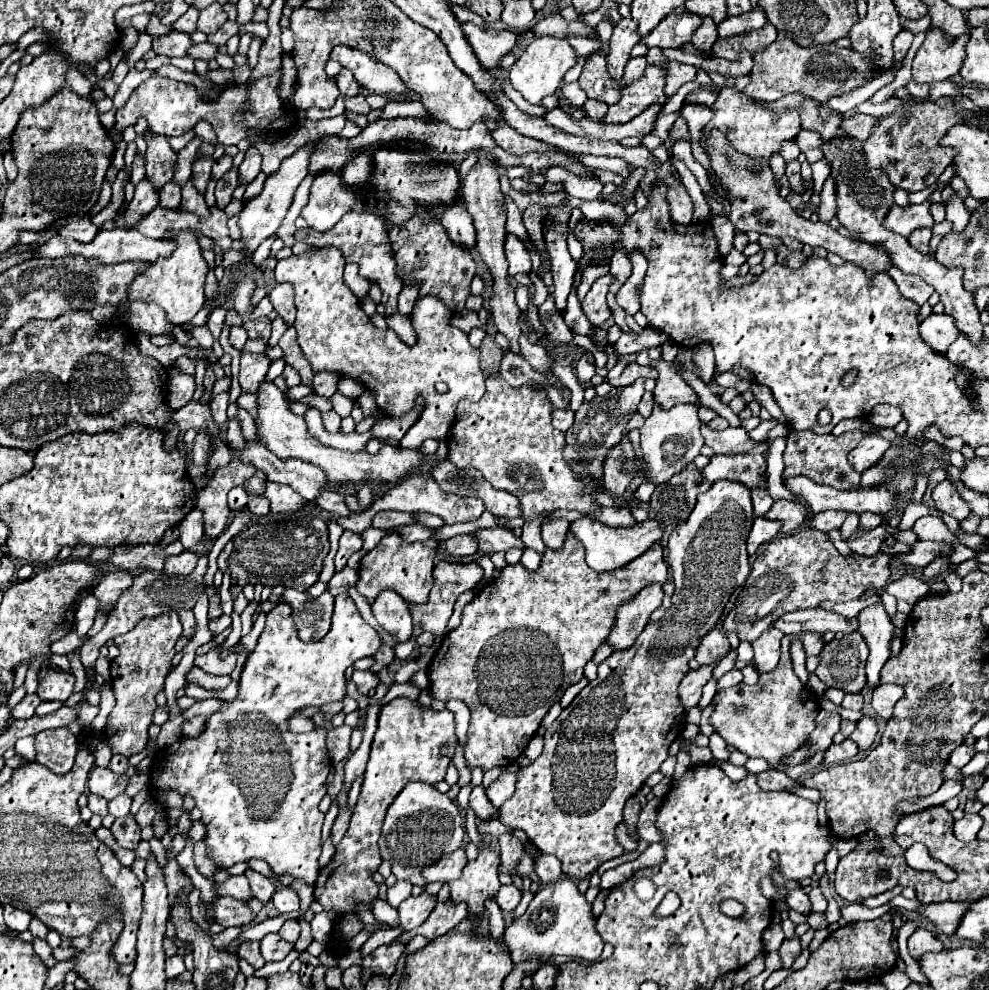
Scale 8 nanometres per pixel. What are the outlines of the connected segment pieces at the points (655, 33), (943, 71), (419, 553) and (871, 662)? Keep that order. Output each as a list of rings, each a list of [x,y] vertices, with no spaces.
[[[690,12],[684,14],[670,14],[658,24],[642,42],[646,46],[656,48],[682,48],[682,44],[688,44],[696,28],[702,24],[700,16],[694,16]]]
[[[930,28],[912,62],[912,80],[916,84],[948,80],[960,72],[964,60],[964,44],[968,34],[948,42],[938,28]]]
[[[396,532],[384,536],[380,540],[380,548],[374,548],[368,552],[358,570],[358,584],[356,590],[366,598],[368,604],[372,604],[378,596],[378,592],[390,588],[396,594],[404,598],[408,604],[426,604],[430,588],[432,588],[432,570],[434,570],[434,552],[436,552],[436,540],[426,540],[426,542],[404,542]]]
[[[874,604],[858,614],[860,628],[858,632],[866,640],[870,648],[870,656],[866,662],[868,686],[876,688],[880,684],[880,670],[890,658],[890,640],[894,634],[894,626],[882,604]]]

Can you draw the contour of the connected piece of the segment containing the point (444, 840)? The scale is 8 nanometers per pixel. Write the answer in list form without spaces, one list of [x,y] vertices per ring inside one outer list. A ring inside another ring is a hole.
[[[410,782],[390,806],[378,838],[380,856],[392,864],[392,874],[398,880],[408,880],[414,886],[426,886],[422,868],[438,862],[444,854],[454,852],[464,842],[464,818],[456,804],[434,786]]]

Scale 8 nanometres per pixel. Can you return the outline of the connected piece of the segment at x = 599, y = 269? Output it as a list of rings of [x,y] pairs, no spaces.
[[[609,264],[602,266],[588,265],[583,271],[582,282],[578,287],[578,298],[582,300],[582,296],[586,296],[586,292],[590,290],[596,279],[609,272],[609,269]]]

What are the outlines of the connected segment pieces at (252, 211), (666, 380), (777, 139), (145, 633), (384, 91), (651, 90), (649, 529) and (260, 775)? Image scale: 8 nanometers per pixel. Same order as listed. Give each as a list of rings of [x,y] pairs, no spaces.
[[[306,144],[304,148],[300,148],[294,156],[286,158],[280,166],[280,170],[276,174],[272,174],[270,178],[266,178],[266,184],[264,184],[264,190],[258,198],[250,200],[242,214],[240,214],[240,220],[238,220],[238,226],[240,226],[240,232],[242,232],[242,240],[244,240],[244,246],[242,246],[242,252],[246,254],[246,258],[252,258],[254,250],[258,248],[260,242],[264,242],[266,238],[270,238],[278,226],[282,224],[290,204],[292,204],[292,198],[294,198],[294,192],[298,188],[298,184],[306,178],[306,172],[308,172],[308,158],[312,154],[312,148],[314,144]]]
[[[646,350],[638,352],[636,358],[638,364],[644,366],[654,366],[658,370],[658,378],[656,378],[656,388],[652,392],[654,402],[662,408],[672,408],[676,404],[694,404],[698,400],[696,392],[680,378],[680,374],[676,374],[672,362],[664,362],[664,360],[650,360]]]
[[[722,88],[718,94],[718,100],[714,102],[714,116],[712,120],[702,128],[702,134],[706,136],[706,132],[710,130],[720,130],[726,140],[730,142],[730,146],[748,156],[752,162],[748,164],[750,172],[760,172],[764,162],[768,162],[772,158],[772,154],[780,152],[782,142],[786,140],[794,140],[800,132],[800,120],[798,120],[798,112],[796,110],[786,110],[782,112],[780,118],[774,118],[774,112],[756,104],[754,100],[750,100],[748,96],[744,96],[742,92],[734,90],[734,88]]]
[[[166,612],[154,618],[142,618],[130,632],[116,636],[114,644],[120,648],[118,658],[110,664],[112,690],[116,706],[112,708],[106,728],[104,742],[110,746],[112,754],[130,758],[144,750],[148,742],[148,726],[152,724],[152,714],[156,710],[154,696],[164,688],[164,678],[170,672],[170,660],[174,658],[174,644],[182,634],[182,626],[176,612]]]
[[[336,46],[330,58],[340,62],[344,68],[348,68],[356,76],[356,80],[374,94],[402,96],[410,92],[392,68],[386,68],[386,64],[372,60],[366,52],[360,52],[348,46]]]
[[[648,66],[642,78],[634,80],[634,84],[626,84],[626,92],[622,92],[620,100],[608,106],[606,116],[600,120],[604,124],[624,124],[638,116],[650,104],[664,104],[668,98],[664,94],[664,70],[658,66]]]
[[[580,518],[580,520],[570,524],[570,532],[586,548],[586,564],[590,568],[594,568],[596,572],[612,572],[612,570],[624,568],[628,562],[632,562],[634,558],[638,558],[646,550],[650,550],[654,544],[658,544],[662,540],[662,536],[664,536],[660,522],[652,520],[652,518],[648,518],[648,520],[640,522],[640,524],[628,526],[628,528],[610,528],[610,526],[604,526],[598,520]]]
[[[348,594],[336,596],[332,628],[320,642],[302,642],[296,634],[292,608],[288,604],[278,604],[268,612],[266,628],[252,654],[246,658],[236,698],[206,718],[206,728],[198,738],[178,738],[172,746],[158,752],[150,768],[154,798],[164,790],[176,790],[182,798],[188,794],[194,798],[196,806],[202,810],[200,822],[206,826],[204,844],[208,858],[218,866],[232,866],[242,860],[260,858],[266,860],[278,876],[292,874],[306,884],[316,882],[320,870],[320,830],[324,822],[318,804],[326,796],[326,778],[332,764],[326,752],[326,730],[314,728],[308,734],[292,734],[288,730],[288,720],[302,708],[322,708],[328,702],[344,700],[344,670],[360,658],[374,656],[380,644],[380,636],[362,620]]]

